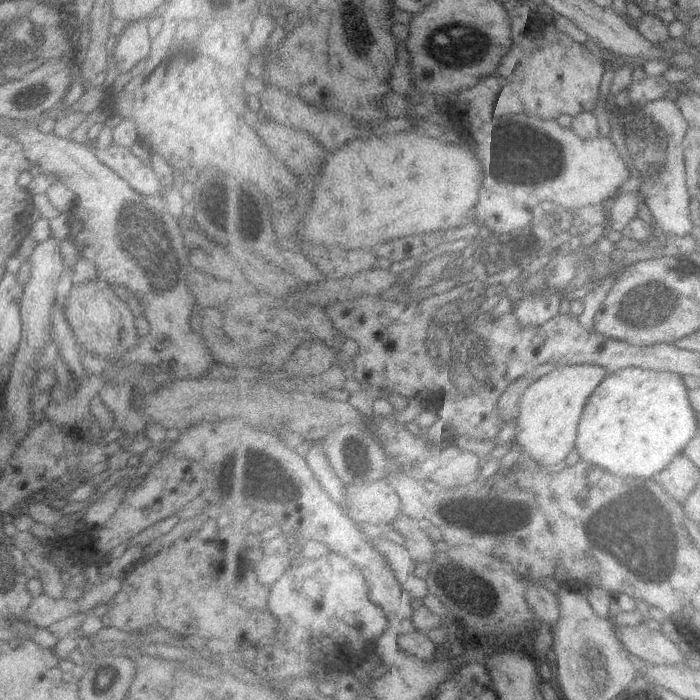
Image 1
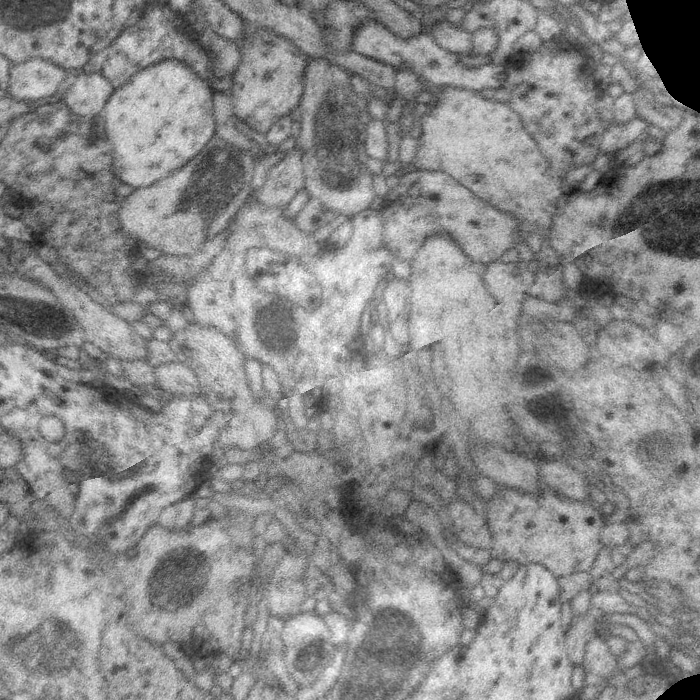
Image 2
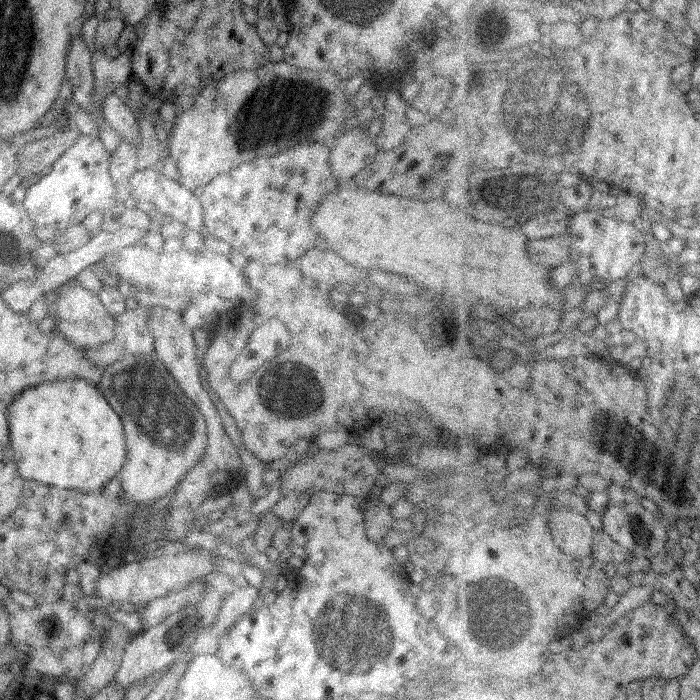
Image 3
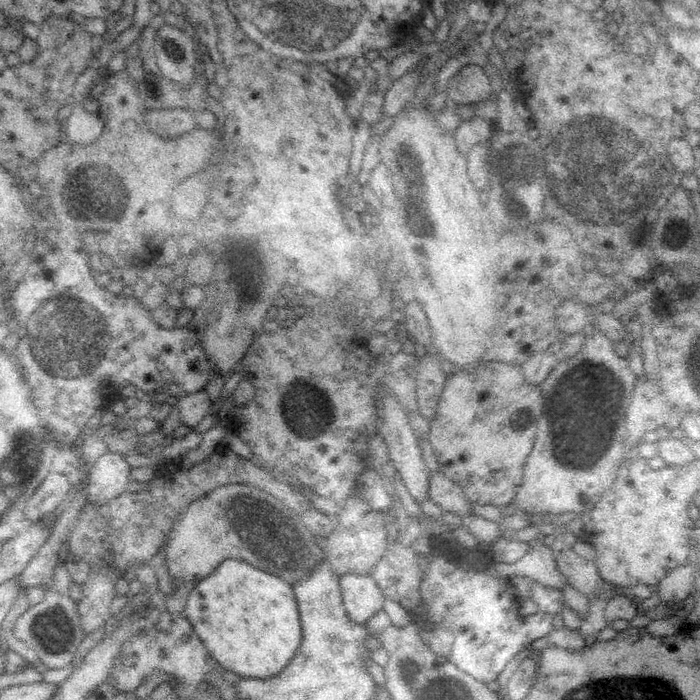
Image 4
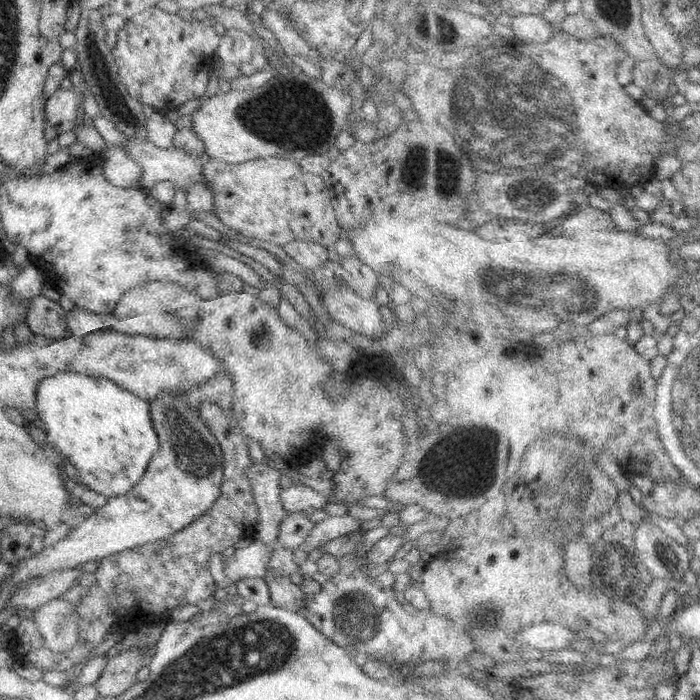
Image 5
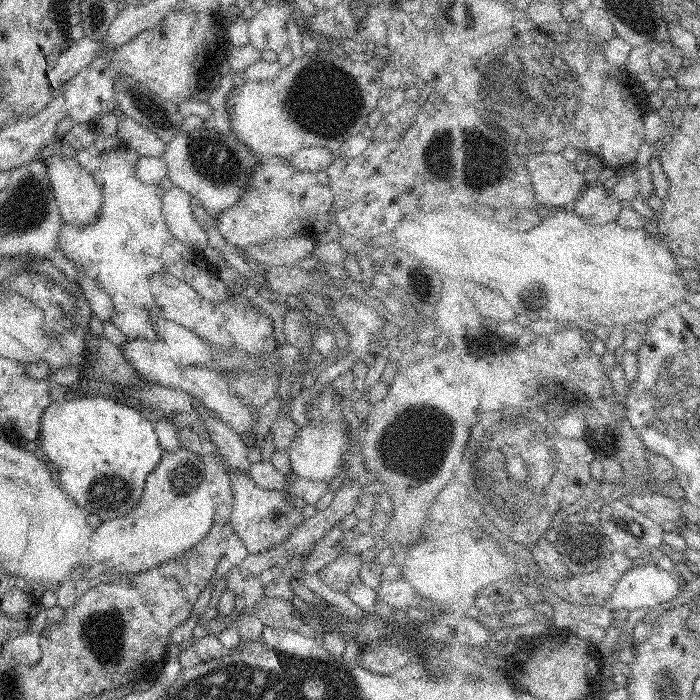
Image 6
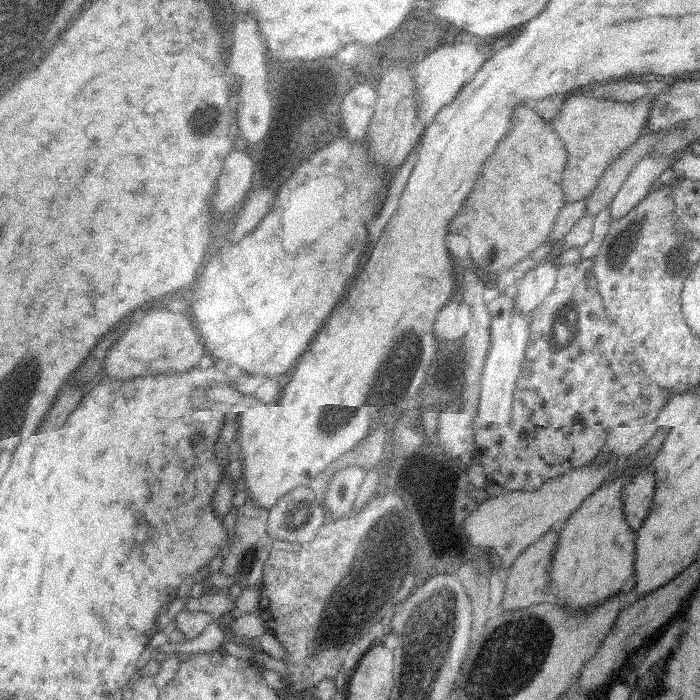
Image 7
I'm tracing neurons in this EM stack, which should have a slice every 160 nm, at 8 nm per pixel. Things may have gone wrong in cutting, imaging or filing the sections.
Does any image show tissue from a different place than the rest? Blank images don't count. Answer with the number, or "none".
7

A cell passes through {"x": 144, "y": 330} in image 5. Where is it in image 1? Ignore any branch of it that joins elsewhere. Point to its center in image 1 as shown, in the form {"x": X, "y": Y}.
{"x": 657, "y": 301}

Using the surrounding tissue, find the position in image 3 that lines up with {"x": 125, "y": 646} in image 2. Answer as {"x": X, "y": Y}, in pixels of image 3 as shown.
{"x": 534, "y": 688}

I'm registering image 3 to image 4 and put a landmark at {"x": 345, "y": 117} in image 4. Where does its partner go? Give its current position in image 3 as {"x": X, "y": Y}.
{"x": 583, "y": 365}

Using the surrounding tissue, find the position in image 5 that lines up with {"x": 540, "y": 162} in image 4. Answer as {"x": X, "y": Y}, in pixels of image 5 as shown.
{"x": 525, "y": 170}

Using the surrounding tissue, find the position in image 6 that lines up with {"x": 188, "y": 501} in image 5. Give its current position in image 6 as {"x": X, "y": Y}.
{"x": 178, "y": 519}

